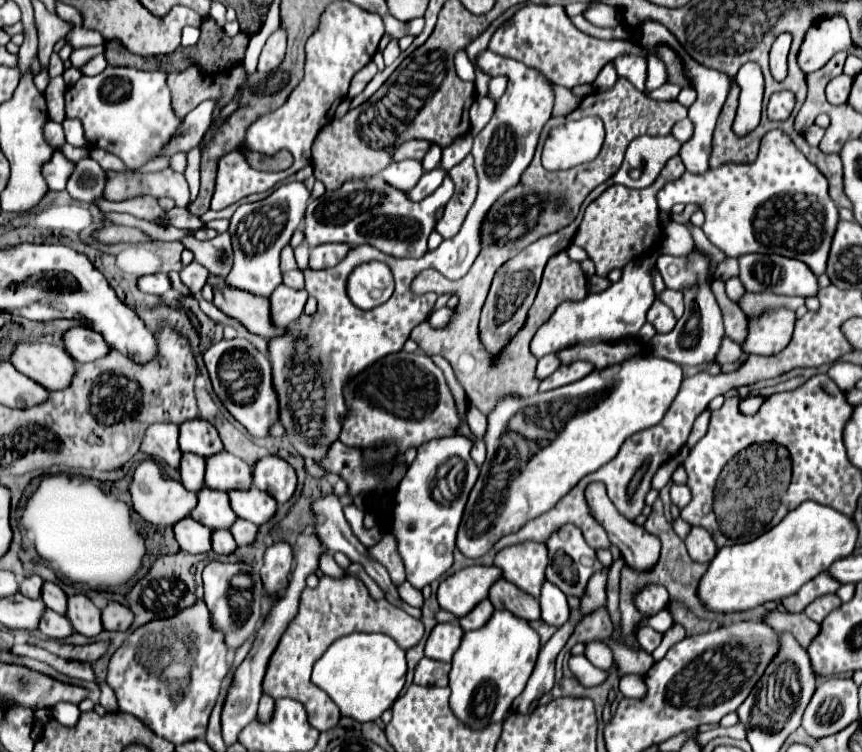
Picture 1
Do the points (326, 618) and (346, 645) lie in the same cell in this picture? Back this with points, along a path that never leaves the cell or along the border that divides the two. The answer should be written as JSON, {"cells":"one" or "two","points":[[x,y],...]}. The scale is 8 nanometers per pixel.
{"cells":"two","points":[[313,667],[315,662],[327,651],[327,648],[335,640],[341,638],[341,636],[348,636],[355,632],[384,634]]}

